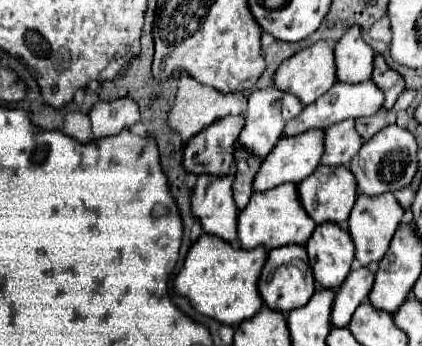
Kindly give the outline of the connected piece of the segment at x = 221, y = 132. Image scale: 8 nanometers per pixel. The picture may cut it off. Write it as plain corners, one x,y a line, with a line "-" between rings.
226,116
226,120
212,124
210,128
206,128
206,132
200,132
198,136
194,136
194,140
188,140
182,156
184,170
196,176
232,174
234,168
232,154
236,148
234,144
238,140
242,126
244,126
242,116

